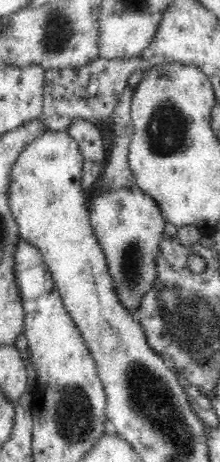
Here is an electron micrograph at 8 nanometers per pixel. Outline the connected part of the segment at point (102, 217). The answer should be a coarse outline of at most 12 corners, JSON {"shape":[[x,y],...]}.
{"shape":[[152,196],[88,200],[120,302],[134,316],[157,277],[166,219]]}

